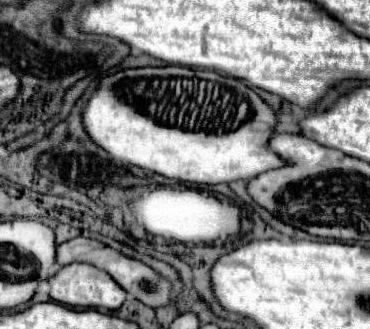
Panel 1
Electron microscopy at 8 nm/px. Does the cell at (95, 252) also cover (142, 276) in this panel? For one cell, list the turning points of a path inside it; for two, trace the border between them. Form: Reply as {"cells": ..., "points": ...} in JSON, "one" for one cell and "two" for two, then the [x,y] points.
{"cells":"one","points":[[118,265]]}

